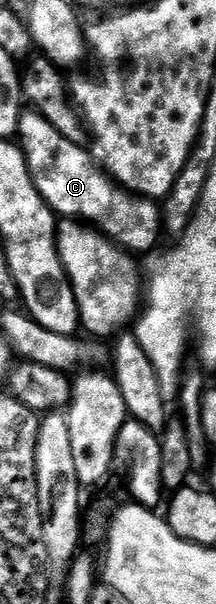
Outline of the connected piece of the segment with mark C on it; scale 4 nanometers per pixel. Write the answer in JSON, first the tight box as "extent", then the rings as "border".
{"extent":[18,111,162,254],"border":[[[35,111],[21,112],[18,144],[24,150],[34,183],[53,213],[64,219],[91,223],[133,254],[148,253],[155,247],[162,226],[161,206],[153,198],[137,195],[117,184],[96,164],[96,158],[84,145],[66,139]]]}

